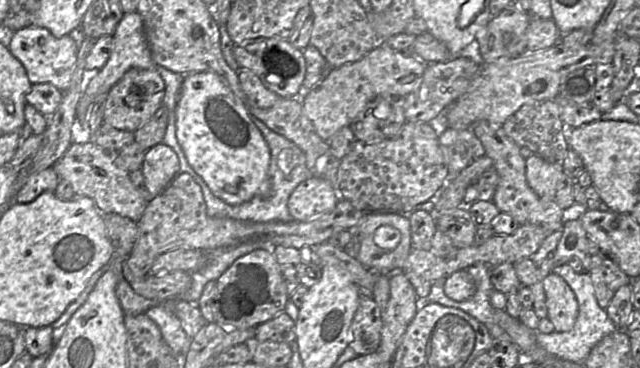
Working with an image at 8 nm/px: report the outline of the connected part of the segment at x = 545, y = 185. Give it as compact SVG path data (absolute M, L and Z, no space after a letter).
M536 154L525 159L526 180L530 188L545 200L554 200L563 174L561 163L544 160Z

